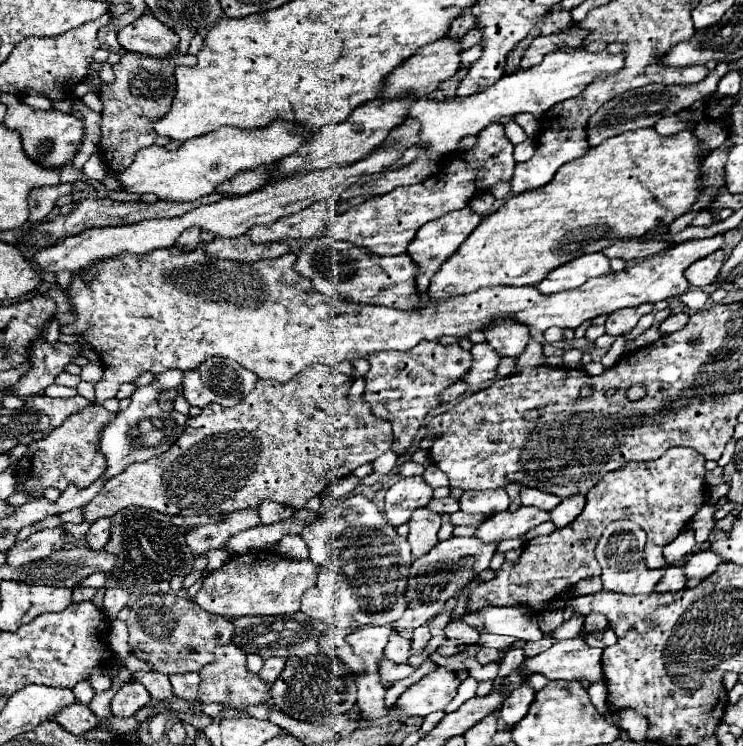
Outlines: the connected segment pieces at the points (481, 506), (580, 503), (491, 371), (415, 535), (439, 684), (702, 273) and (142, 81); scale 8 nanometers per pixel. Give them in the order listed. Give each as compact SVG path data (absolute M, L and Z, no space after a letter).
M505 489L495 491L465 491L459 499L459 507L465 513L483 513L495 515L509 507L509 497Z
M569 497L569 499L563 499L561 505L557 505L557 509L553 509L549 515L551 515L551 521L555 523L555 527L567 527L585 507L585 497Z
M487 343L473 345L471 357L473 357L473 369L465 377L461 377L463 383L467 383L471 389L475 389L477 385L497 377L495 369L497 369L501 357Z
M415 509L409 519L409 535L407 541L411 543L413 559L425 555L437 543L437 531L441 527L441 515L425 509Z
M439 665L433 673L425 675L421 681L413 683L397 699L395 705L407 717L411 717L411 715L425 717L433 711L445 709L445 705L457 695L457 689L459 689L457 673Z
M723 249L711 253L709 257L703 257L701 261L695 261L695 263L685 271L685 277L687 277L689 285L693 285L693 287L711 285L711 283L717 279L723 261L725 261Z
M125 53L121 61L113 65L115 81L111 85L103 85L99 91L103 103L99 153L111 171L115 173L125 171L133 163L135 153L139 149L151 145L167 145L171 141L155 133L153 121L161 119L169 111L169 105L173 103L175 93L173 71L177 65L197 65L197 57L179 55L171 59L153 59L145 55Z

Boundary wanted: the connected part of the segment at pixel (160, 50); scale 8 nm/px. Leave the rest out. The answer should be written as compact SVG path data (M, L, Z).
M151 13L141 15L131 25L123 27L117 33L117 41L127 51L147 53L153 57L165 57L173 53L179 45L179 37L161 21L157 21Z

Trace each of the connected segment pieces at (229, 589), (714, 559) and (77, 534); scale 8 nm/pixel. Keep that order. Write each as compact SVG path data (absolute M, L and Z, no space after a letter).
M253 551L233 555L219 569L211 571L203 581L195 603L213 615L241 617L241 615L289 615L299 611L301 595L315 585L317 565L309 559L291 561L275 551Z
M701 551L701 553L695 553L691 555L691 559L685 563L683 571L687 577L693 577L693 579L705 579L707 575L711 575L717 565L721 563L721 557L717 557L715 553L711 551Z
M83 522L81 524L63 523L61 525L68 534L72 535L76 540L83 540L90 524Z

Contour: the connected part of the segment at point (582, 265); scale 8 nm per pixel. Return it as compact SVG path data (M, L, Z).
M589 253L585 257L577 257L569 261L569 265L561 265L541 281L541 285L535 285L539 293L551 295L567 289L575 289L583 285L591 277L601 277L609 273L609 259L603 253Z

